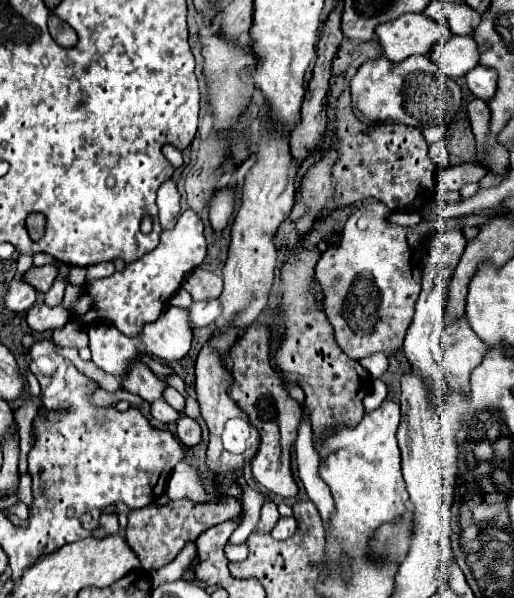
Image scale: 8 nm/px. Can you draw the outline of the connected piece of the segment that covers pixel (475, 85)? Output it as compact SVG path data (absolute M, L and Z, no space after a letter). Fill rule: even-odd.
M479 64L465 76L465 80L467 80L469 90L481 100L489 100L491 94L495 94L497 72L493 68L487 68L487 66Z

